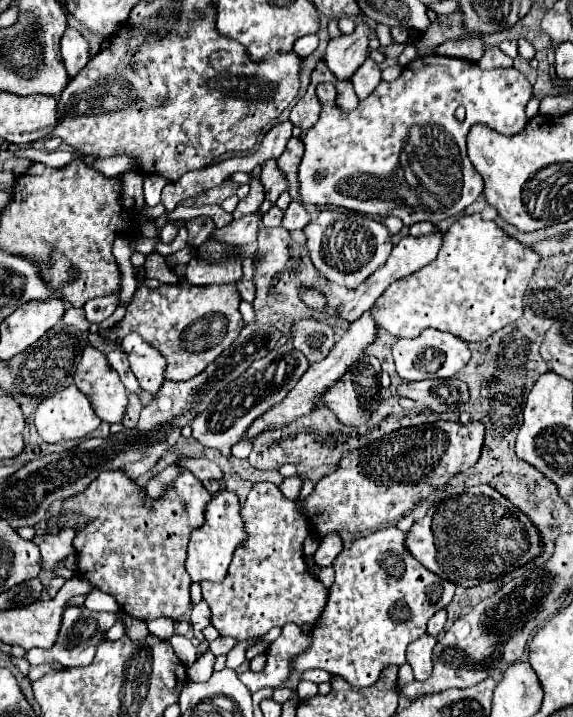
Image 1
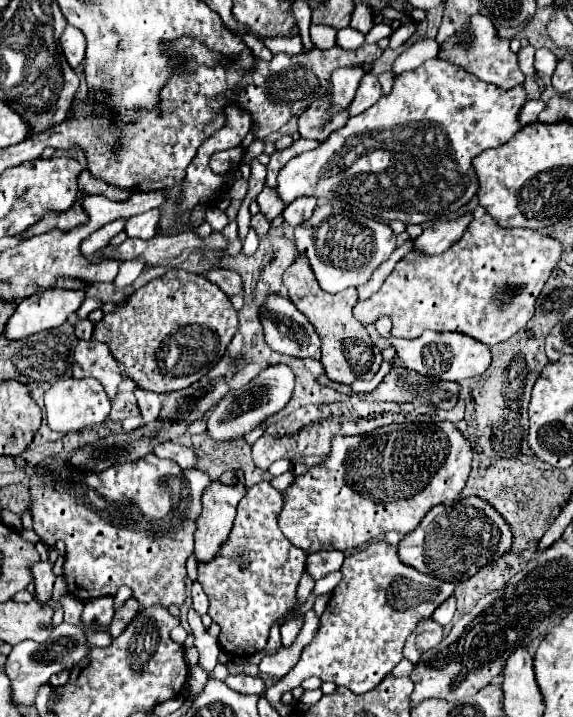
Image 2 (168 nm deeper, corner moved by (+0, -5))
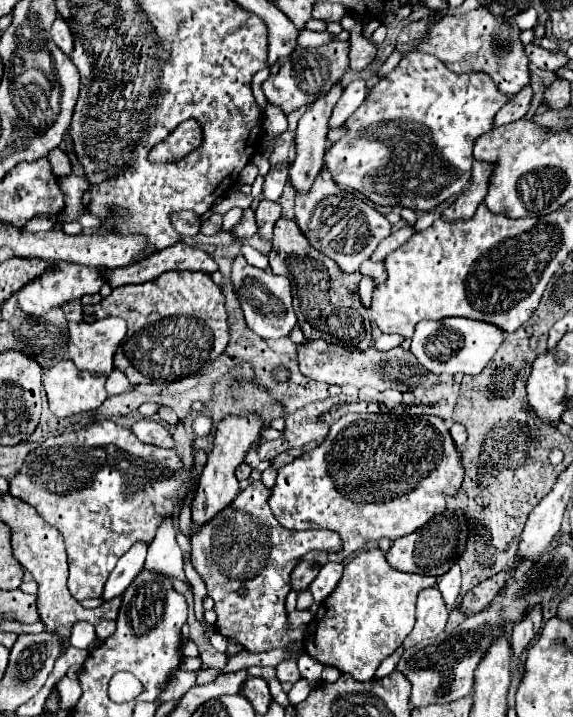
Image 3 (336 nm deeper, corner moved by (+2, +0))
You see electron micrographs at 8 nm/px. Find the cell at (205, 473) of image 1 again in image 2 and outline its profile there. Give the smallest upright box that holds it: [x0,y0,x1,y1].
[155,442,197,468]

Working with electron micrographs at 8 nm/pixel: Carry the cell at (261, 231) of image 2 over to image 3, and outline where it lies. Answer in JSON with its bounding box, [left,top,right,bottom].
[233,209,257,239]

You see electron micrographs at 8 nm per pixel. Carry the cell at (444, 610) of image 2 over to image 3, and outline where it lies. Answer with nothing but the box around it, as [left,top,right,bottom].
[437,563,461,607]

